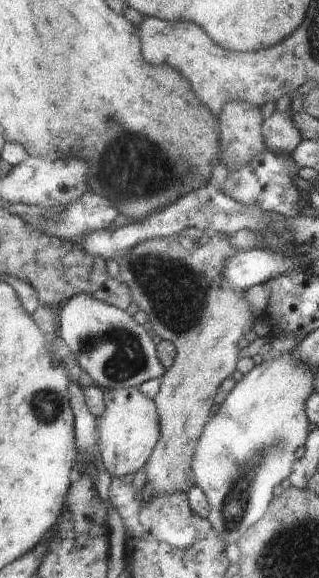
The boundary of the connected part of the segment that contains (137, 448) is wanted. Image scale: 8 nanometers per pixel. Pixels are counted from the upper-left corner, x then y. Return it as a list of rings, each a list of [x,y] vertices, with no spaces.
[[[138,388],[103,389],[103,403],[105,411],[95,419],[98,457],[102,459],[105,469],[113,479],[122,479],[125,475],[136,473],[144,468],[156,448],[160,438],[158,413],[155,402],[142,395]]]

